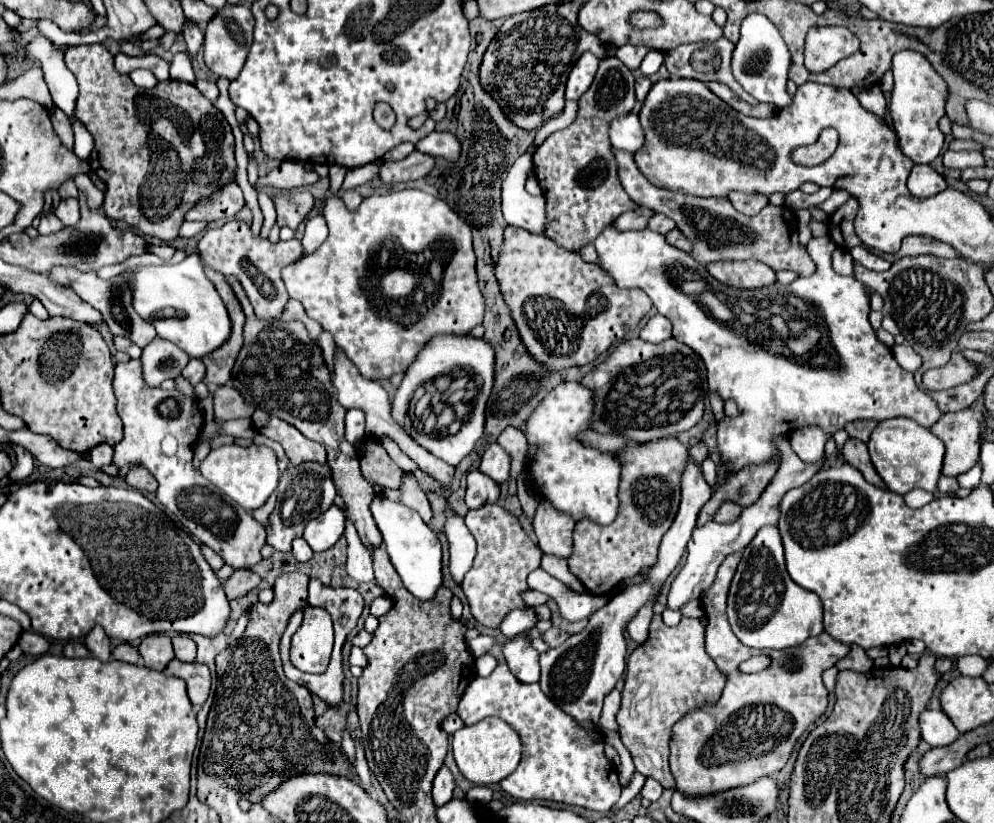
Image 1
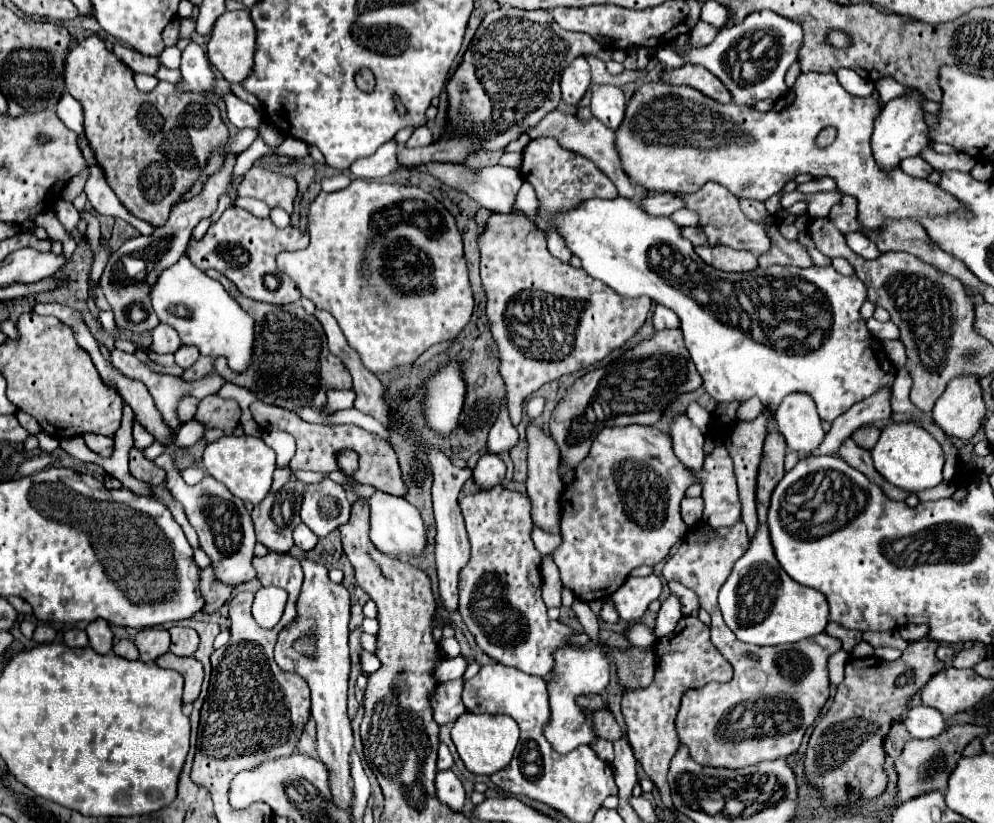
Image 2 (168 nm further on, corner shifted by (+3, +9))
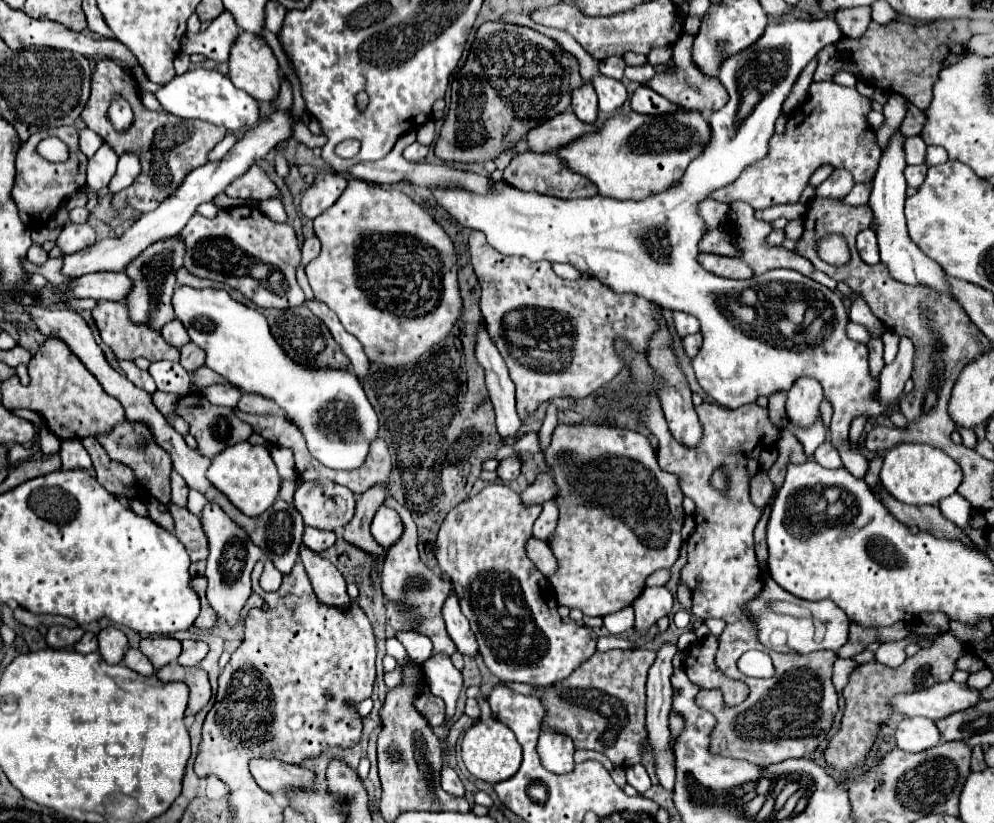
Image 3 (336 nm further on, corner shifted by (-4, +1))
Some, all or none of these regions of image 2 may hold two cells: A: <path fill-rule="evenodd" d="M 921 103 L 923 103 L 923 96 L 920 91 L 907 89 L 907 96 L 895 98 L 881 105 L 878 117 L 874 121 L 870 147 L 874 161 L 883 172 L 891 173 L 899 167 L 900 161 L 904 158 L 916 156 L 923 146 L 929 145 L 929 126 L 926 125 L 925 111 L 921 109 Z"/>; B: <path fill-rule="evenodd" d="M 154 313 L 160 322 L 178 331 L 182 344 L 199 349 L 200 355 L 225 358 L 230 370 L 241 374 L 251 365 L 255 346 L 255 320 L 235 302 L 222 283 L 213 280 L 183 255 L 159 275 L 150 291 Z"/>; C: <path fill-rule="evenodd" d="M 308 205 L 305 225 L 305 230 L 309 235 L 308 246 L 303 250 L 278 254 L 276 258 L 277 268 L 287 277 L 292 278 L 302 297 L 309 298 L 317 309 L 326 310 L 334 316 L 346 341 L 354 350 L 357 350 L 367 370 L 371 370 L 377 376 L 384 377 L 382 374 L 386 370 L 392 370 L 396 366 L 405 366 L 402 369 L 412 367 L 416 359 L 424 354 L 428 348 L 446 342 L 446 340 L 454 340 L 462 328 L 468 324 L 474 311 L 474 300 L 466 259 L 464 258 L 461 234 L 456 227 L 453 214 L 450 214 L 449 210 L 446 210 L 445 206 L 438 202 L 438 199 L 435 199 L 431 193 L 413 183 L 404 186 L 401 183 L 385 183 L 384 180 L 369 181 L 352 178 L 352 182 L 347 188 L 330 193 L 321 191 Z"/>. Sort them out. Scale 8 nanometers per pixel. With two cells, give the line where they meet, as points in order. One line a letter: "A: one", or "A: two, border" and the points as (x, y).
A: one
B: one
C: one

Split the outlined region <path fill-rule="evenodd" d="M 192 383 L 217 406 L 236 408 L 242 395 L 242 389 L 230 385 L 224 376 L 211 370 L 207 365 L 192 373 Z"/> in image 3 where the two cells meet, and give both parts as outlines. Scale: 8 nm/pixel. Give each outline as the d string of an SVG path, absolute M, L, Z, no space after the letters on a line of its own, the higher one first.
M207 365L201 366L200 369L192 373L192 383L198 386L198 390L201 392L205 387L212 386L213 384L229 384L224 376L218 374L215 370L211 370Z
M213 384L205 387L202 393L214 405L236 408L242 395L242 389L230 384Z

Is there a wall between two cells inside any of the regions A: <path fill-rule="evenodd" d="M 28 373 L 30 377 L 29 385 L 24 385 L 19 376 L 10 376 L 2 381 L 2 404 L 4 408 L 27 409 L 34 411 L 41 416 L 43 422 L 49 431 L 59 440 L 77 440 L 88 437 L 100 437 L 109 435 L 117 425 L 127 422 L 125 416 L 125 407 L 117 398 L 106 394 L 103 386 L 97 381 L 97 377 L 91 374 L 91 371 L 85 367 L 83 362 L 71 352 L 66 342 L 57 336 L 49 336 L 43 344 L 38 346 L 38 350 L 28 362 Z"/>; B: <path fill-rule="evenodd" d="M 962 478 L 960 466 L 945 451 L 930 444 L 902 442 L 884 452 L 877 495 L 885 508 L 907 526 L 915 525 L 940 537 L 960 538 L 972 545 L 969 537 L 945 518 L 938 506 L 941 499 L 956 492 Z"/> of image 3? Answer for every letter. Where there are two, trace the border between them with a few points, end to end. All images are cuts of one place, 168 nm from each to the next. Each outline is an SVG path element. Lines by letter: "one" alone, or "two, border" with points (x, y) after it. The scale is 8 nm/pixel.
A: one
B: two, border (881, 482), (882, 486), (899, 501), (914, 505), (937, 505)

